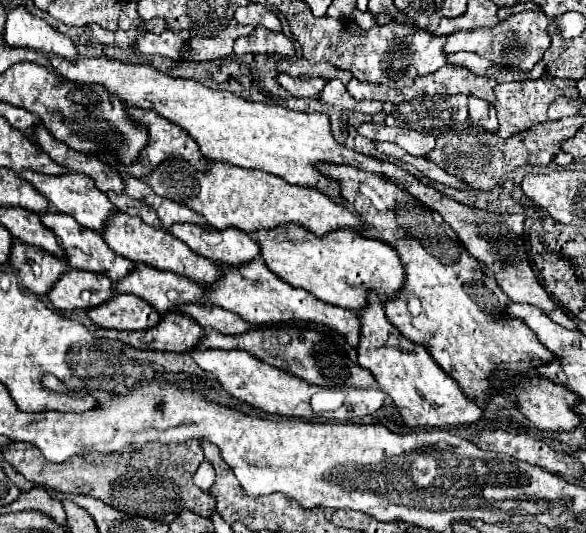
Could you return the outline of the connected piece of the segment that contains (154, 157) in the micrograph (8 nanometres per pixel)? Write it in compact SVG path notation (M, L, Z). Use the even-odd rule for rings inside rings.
M126 107L126 111L130 113L130 117L142 125L148 127L148 133L150 133L150 141L146 145L146 149L140 153L140 159L134 163L134 177L146 177L150 175L158 165L162 165L166 159L184 159L188 161L192 167L196 167L198 171L206 173L208 169L208 159L200 153L200 147L198 143L194 143L194 139L182 131L178 125L174 125L172 121L166 121L164 117L160 117L158 113L154 111L148 111L148 109L140 109L140 107Z

